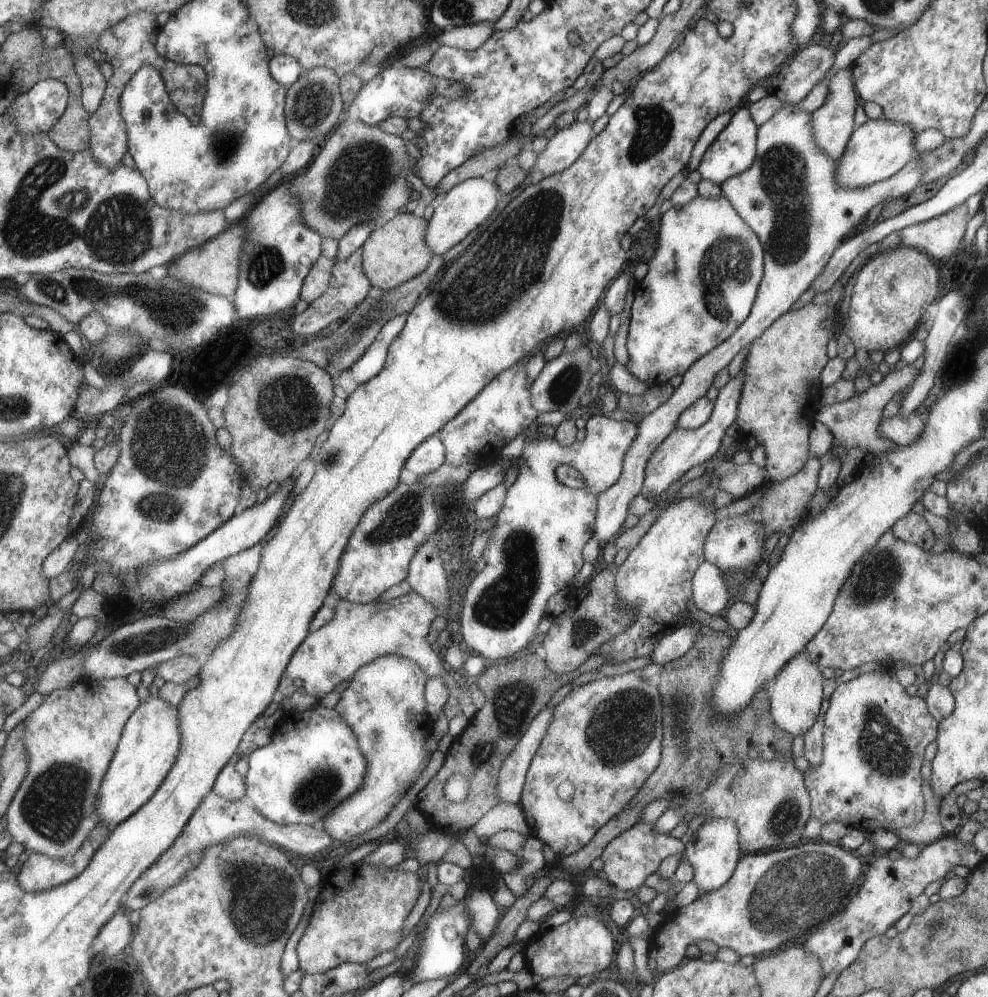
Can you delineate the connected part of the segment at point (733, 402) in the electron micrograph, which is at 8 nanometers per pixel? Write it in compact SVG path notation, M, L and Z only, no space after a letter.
M741 369L734 378L722 388L718 389L715 412L711 419L698 429L682 429L677 427L656 449L647 461L645 480L641 494L647 499L662 496L669 486L681 478L688 470L710 460L719 450L726 430L737 420L737 411L741 391L745 382L745 373Z

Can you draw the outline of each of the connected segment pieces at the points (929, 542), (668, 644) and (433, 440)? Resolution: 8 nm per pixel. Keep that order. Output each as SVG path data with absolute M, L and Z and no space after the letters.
M910 512L907 516L900 518L899 521L891 529L899 540L914 545L919 545L928 551L935 544L935 535L933 534L927 521L921 514Z
M684 624L675 632L664 636L650 655L652 662L662 666L681 658L697 640L698 630L692 624Z
M438 433L427 439L406 463L406 467L418 478L435 472L442 464L445 464L445 447Z

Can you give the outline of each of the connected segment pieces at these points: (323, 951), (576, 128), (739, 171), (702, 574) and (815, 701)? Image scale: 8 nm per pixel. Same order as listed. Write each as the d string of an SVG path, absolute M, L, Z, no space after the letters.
M356 862L349 868L340 870L338 867L324 878L323 888L314 902L310 921L304 935L297 945L299 972L313 974L333 970L343 963L364 964L384 950L394 950L398 945L400 930L410 914L416 898L420 896L420 878L412 872L398 871L394 867L383 868L371 865L360 865Z
M578 122L548 134L548 145L538 154L534 167L527 172L526 182L538 183L567 170L592 141L592 123Z
M742 105L732 114L730 124L718 134L718 138L709 146L704 158L698 166L698 172L702 179L710 180L715 184L722 185L733 177L742 175L748 171L757 158L756 146L758 144L759 125L751 116L751 112Z
M705 561L695 573L692 600L702 612L720 615L730 604L733 593L723 572L714 564Z
M804 654L797 655L783 671L775 677L766 687L767 698L769 699L771 716L775 724L781 730L792 734L804 736L814 724L820 714L820 704L822 704L822 669L813 664Z

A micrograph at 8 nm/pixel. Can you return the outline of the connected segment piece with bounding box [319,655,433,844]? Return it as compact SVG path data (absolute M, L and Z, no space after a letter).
M382 656L372 663L361 667L357 674L342 686L342 697L336 707L336 712L351 726L359 738L361 751L364 752L368 762L368 776L365 778L363 788L350 799L339 805L326 819L320 821L320 828L328 833L333 840L350 844L350 840L356 834L362 834L370 830L376 824L384 821L388 812L394 808L406 794L406 786L418 779L424 766L429 763L428 752L426 752L426 738L433 728L433 722L426 716L424 710L424 684L426 684L426 673L412 672L412 664L400 664L400 656Z

